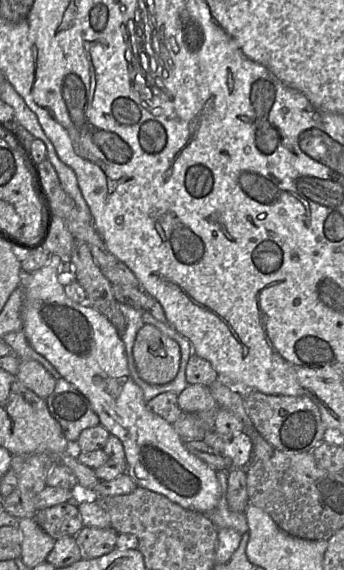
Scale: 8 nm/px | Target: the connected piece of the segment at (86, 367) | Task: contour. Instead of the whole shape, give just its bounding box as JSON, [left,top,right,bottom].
[22,255,221,514]

